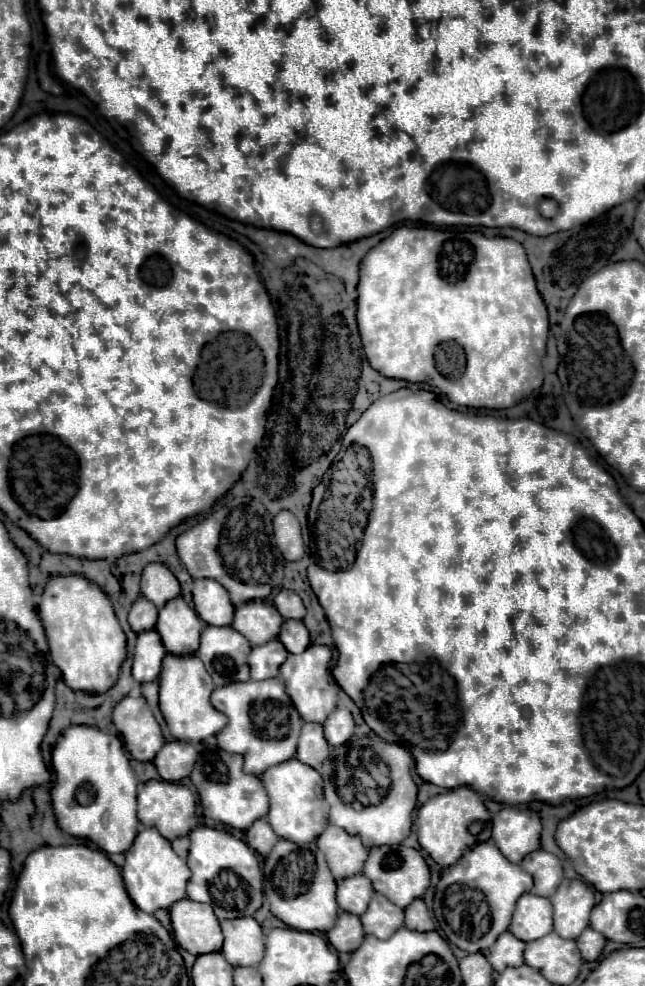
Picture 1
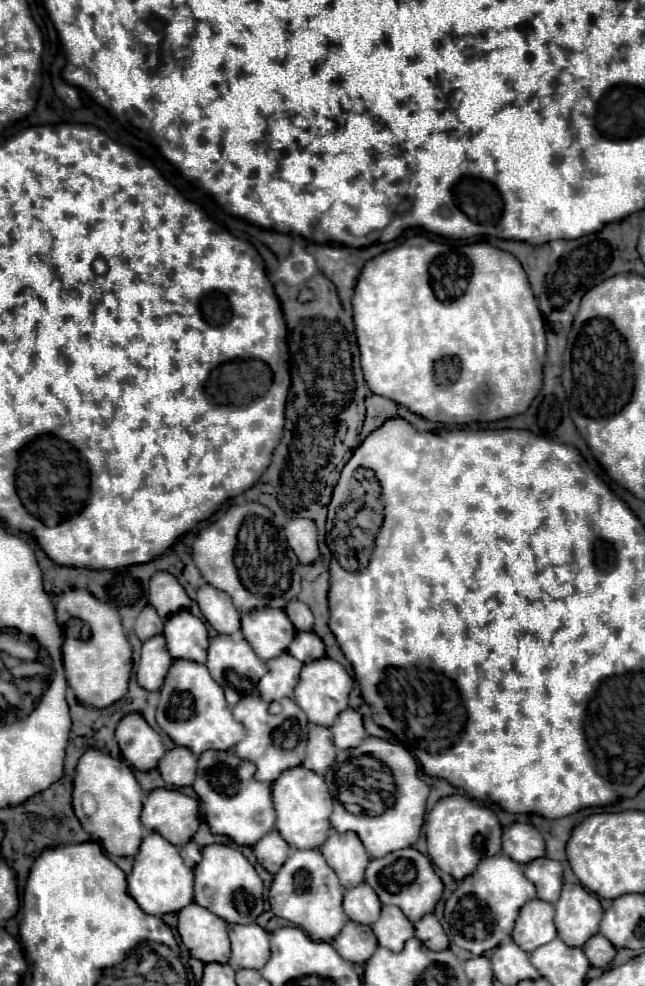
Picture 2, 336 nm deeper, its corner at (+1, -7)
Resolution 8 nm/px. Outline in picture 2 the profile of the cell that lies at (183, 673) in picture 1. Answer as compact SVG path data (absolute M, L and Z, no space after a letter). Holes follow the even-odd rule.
M190 660L172 662L160 690L156 722L174 744L192 750L196 756L206 750L228 750L244 738L244 726L234 720L224 700L224 690L210 678L204 664Z

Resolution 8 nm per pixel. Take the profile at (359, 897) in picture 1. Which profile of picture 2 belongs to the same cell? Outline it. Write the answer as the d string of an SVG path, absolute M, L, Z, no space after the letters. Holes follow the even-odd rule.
M366 882L344 894L344 912L358 924L374 924L380 916L380 906L376 892Z

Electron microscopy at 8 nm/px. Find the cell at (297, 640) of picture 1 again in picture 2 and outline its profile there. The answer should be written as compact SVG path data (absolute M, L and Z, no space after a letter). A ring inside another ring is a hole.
M298 632L294 642L288 646L288 652L300 662L312 662L324 656L324 644L314 632Z

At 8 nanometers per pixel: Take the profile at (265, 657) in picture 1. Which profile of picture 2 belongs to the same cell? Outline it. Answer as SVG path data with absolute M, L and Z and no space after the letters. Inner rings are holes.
M288 652L266 662L268 672L258 682L258 692L266 702L278 702L280 698L292 698L294 686L298 684L302 662L298 662Z

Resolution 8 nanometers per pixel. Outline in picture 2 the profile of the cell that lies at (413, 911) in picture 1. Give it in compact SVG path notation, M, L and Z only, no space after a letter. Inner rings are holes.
M426 914L422 920L414 924L416 938L430 950L446 950L448 948L448 936L444 934L440 922L434 914Z

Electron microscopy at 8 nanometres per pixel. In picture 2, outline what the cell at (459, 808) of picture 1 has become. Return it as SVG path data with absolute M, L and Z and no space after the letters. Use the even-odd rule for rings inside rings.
M462 794L440 798L426 818L428 854L440 870L448 872L456 880L462 880L464 876L472 874L482 858L498 854L502 848L500 836L502 828L496 814L490 808L476 806L472 798L468 800L468 796Z

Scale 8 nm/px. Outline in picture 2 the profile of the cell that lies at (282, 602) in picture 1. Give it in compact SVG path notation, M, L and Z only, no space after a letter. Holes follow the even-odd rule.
M294 600L294 602L290 602L290 606L286 606L284 610L286 610L286 614L288 614L288 618L290 618L290 622L294 624L296 630L312 630L314 616L312 616L310 608L308 608L304 602Z

